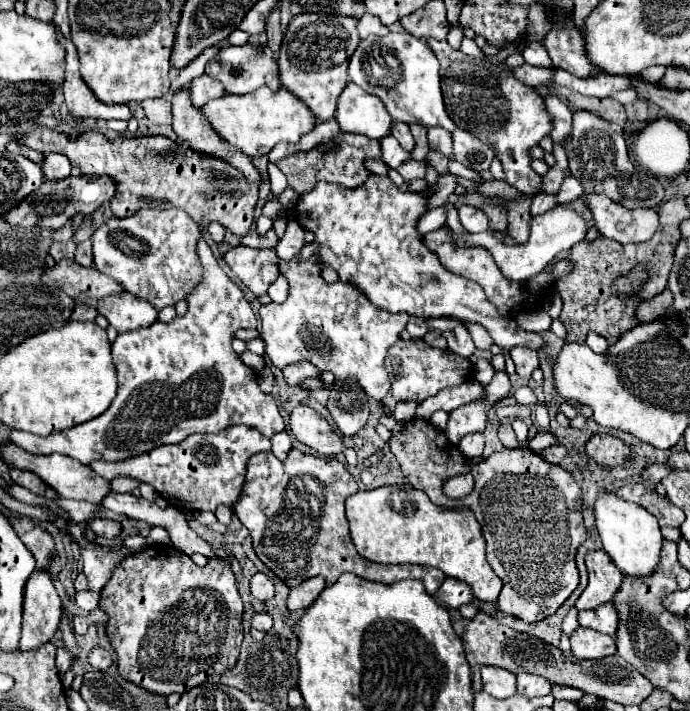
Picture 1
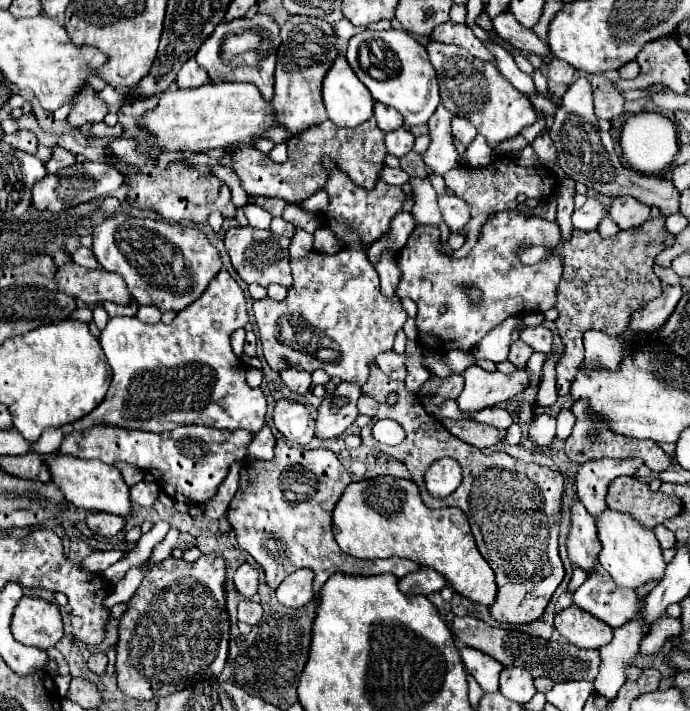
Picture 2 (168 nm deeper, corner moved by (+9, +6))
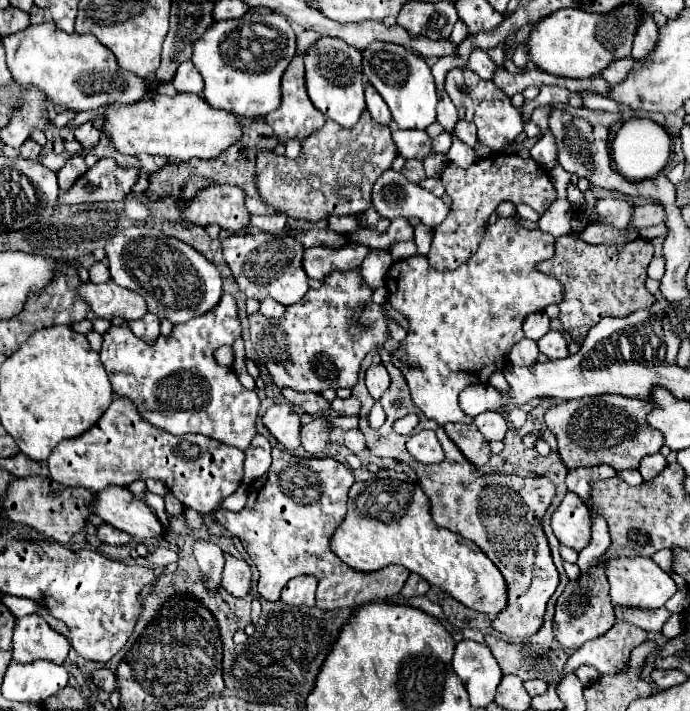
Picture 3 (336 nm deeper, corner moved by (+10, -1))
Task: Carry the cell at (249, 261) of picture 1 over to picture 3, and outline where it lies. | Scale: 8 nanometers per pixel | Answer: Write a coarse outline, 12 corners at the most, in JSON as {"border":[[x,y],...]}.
{"border":[[290,235],[222,241],[240,291],[292,305],[310,289]]}

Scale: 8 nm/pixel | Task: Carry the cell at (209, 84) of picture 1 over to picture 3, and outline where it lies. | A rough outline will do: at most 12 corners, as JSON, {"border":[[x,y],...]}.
{"border":[[192,61],[180,63],[172,85],[200,95],[204,81]]}

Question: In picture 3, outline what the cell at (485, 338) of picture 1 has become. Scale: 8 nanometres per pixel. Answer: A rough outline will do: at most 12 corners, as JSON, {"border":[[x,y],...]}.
{"border":[[498,219],[454,271],[396,261],[408,321],[390,353],[416,405],[458,395],[504,369],[528,313],[560,303],[536,269],[554,237]]}

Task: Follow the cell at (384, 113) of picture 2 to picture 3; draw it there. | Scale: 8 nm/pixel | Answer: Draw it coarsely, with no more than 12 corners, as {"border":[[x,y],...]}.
{"border":[[366,83],[366,107],[380,123],[390,125],[388,105],[370,83]]}

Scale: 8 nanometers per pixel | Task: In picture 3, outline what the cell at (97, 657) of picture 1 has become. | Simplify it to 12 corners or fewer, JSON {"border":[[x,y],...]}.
{"border":[[104,667],[96,669],[94,683],[110,695],[116,675]]}

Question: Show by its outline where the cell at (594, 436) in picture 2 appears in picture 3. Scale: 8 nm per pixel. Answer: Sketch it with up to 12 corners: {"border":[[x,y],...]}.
{"border":[[600,395],[550,407],[568,469],[638,469],[664,445],[652,403]]}

